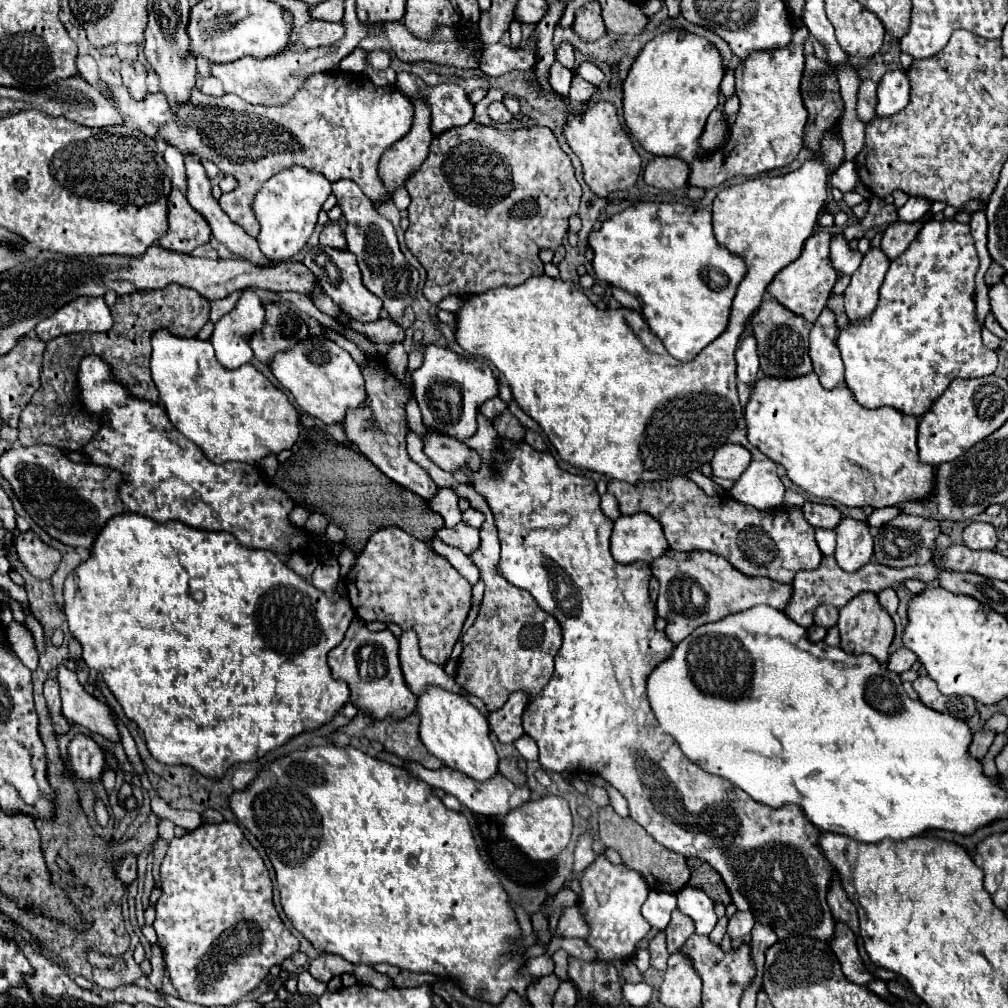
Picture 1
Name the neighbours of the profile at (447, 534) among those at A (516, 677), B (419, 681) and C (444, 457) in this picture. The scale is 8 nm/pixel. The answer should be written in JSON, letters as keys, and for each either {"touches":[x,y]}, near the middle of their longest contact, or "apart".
{"A":{"touches":[479,542]},"B":"apart","C":"apart"}

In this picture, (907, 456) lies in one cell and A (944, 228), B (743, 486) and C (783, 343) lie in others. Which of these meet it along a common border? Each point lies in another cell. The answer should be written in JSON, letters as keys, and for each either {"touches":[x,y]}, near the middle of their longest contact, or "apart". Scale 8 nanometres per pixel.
{"A":{"touches":[876,407]},"B":{"touches":[770,459]},"C":{"touches":[784,377]}}

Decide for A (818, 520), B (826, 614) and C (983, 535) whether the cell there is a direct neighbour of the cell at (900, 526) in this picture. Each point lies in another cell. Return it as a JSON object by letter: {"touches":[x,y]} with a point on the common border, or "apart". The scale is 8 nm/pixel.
{"A":"apart","B":"apart","C":"apart"}

